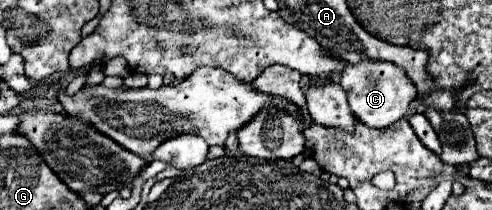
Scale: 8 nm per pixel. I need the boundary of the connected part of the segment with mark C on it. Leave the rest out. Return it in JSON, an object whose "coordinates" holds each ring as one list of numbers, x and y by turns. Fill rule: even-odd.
{"coordinates":[[363,60,361,64,349,64,345,74,339,76,339,84,347,92,353,116,371,128,387,128,405,118,413,98,417,96,415,84,405,76,401,68,389,62]]}

